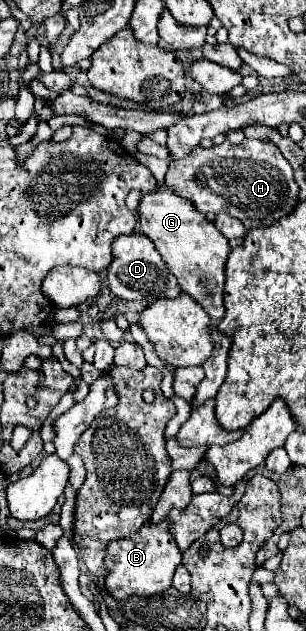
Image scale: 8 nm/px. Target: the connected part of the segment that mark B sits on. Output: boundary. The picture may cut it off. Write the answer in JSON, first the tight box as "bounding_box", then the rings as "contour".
{"bounding_box":[104,521,182,601],"contour":[[[168,521],[146,523],[146,527],[140,527],[138,533],[108,543],[106,547],[108,575],[104,587],[116,601],[126,601],[134,595],[146,597],[146,595],[162,593],[166,591],[166,587],[172,585],[172,577],[180,561],[182,561],[182,553],[168,531]]]}

